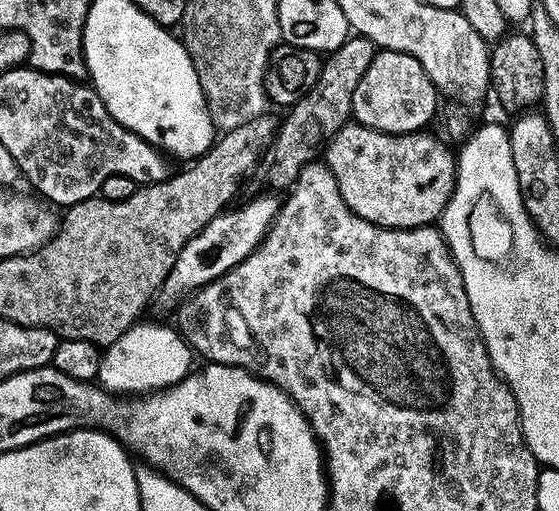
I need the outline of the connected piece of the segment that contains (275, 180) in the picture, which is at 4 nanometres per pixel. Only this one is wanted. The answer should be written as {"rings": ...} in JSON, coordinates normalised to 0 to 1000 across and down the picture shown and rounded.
{"rings":[[[631,67],[580,115],[562,174],[555,174],[531,202],[513,211],[510,225],[515,227],[499,235],[483,297],[487,327],[467,325],[454,342],[454,350],[472,364],[467,368],[487,378],[513,376],[530,356],[537,333],[574,301],[576,290],[605,260],[605,252],[624,241],[630,233],[633,174],[640,174],[640,159],[648,159],[655,135],[662,135],[662,119],[669,119],[674,98],[673,86],[660,76]]]}

